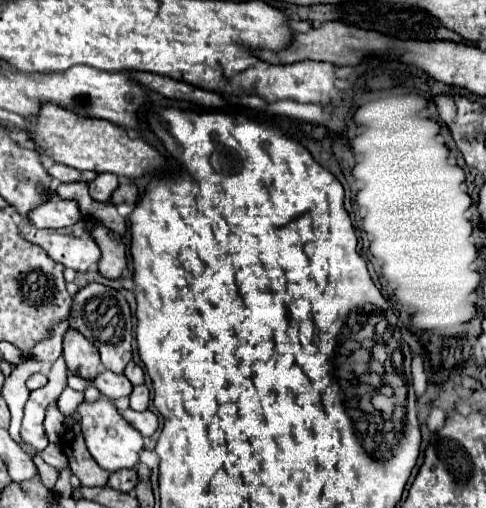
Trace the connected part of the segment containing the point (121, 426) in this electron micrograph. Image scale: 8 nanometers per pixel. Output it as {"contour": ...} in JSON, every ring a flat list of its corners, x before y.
{"contour":[[100,396,94,402,84,400,76,410,76,420,82,426,82,436,84,436,84,442,90,450,92,458,104,470,116,472,120,468,134,468,134,464,138,462,138,454,144,446,144,440,132,426,128,426,128,422,124,418,120,418,120,412,116,410,116,406,110,398]]}

